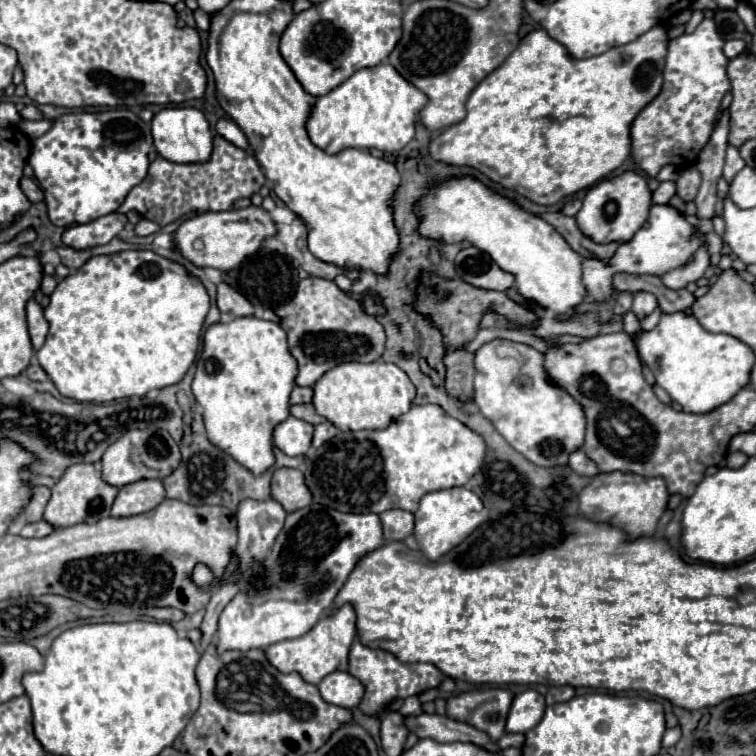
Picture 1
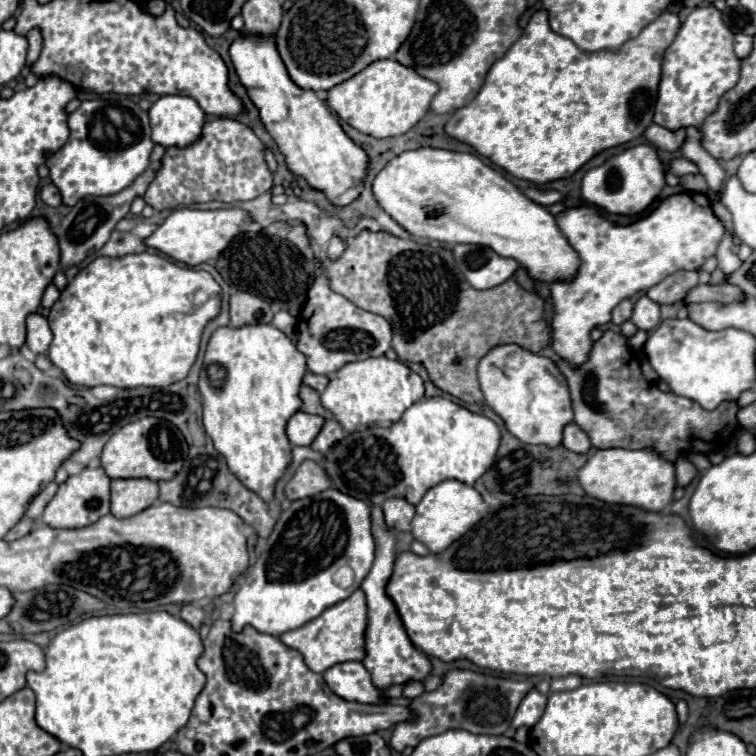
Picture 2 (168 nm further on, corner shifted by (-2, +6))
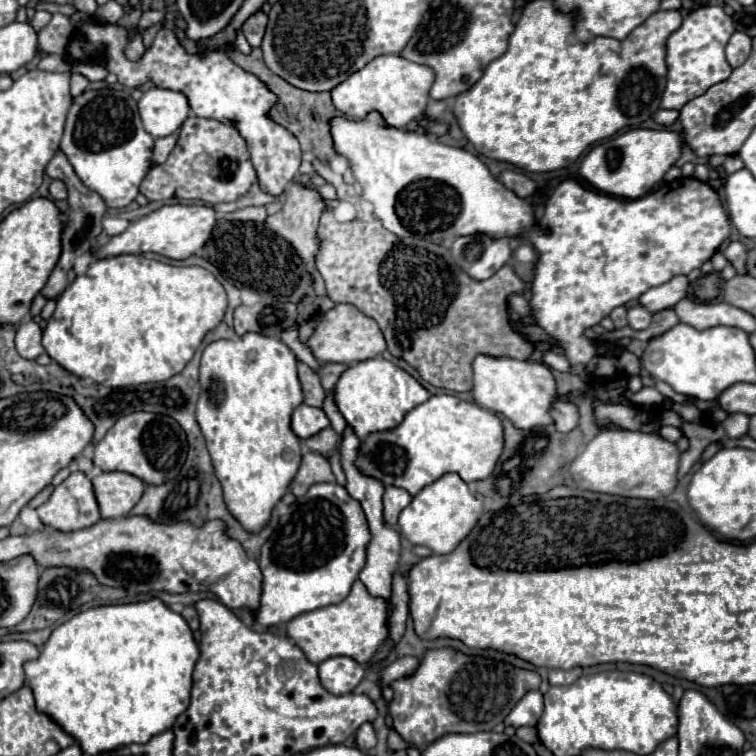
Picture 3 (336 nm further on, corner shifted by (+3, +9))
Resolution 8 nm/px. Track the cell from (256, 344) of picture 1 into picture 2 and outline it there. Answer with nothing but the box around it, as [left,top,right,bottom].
[198,324,306,502]

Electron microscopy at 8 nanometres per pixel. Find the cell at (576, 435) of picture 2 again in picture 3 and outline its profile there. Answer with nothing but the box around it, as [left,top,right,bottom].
[551,397,579,433]

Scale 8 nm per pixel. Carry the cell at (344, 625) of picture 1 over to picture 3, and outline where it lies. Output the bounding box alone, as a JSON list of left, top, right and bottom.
[287,581,387,665]

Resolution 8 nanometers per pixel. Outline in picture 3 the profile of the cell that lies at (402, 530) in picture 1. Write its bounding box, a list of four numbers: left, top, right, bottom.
[383,487,411,525]

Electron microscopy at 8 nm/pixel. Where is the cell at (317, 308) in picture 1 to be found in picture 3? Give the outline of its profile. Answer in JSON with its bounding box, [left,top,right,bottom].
[305,303,387,365]

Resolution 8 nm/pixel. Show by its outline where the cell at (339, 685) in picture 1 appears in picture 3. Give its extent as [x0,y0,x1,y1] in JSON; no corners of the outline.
[319,657,365,695]

